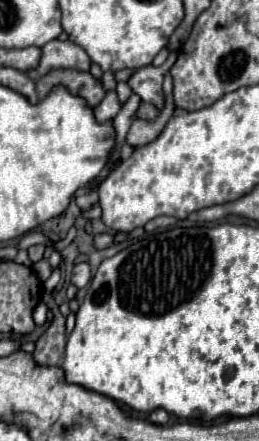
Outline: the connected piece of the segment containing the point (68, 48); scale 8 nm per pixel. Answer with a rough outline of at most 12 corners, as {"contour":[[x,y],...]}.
{"contour":[[50,41],[28,73],[34,81],[52,69],[90,69],[90,57],[72,41]]}

